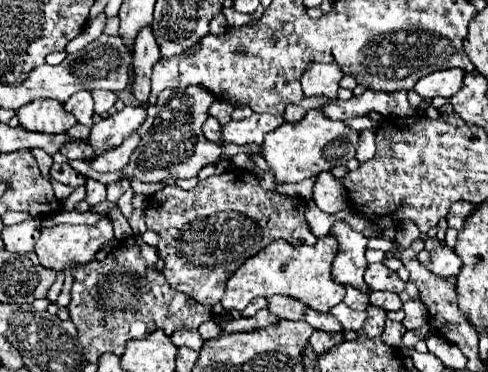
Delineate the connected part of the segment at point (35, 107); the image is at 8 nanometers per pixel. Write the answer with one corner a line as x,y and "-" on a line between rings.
41,98
19,108
17,116
19,116
19,124
25,130
47,132
47,134
67,132
77,122
75,116
65,110
63,102
41,100

